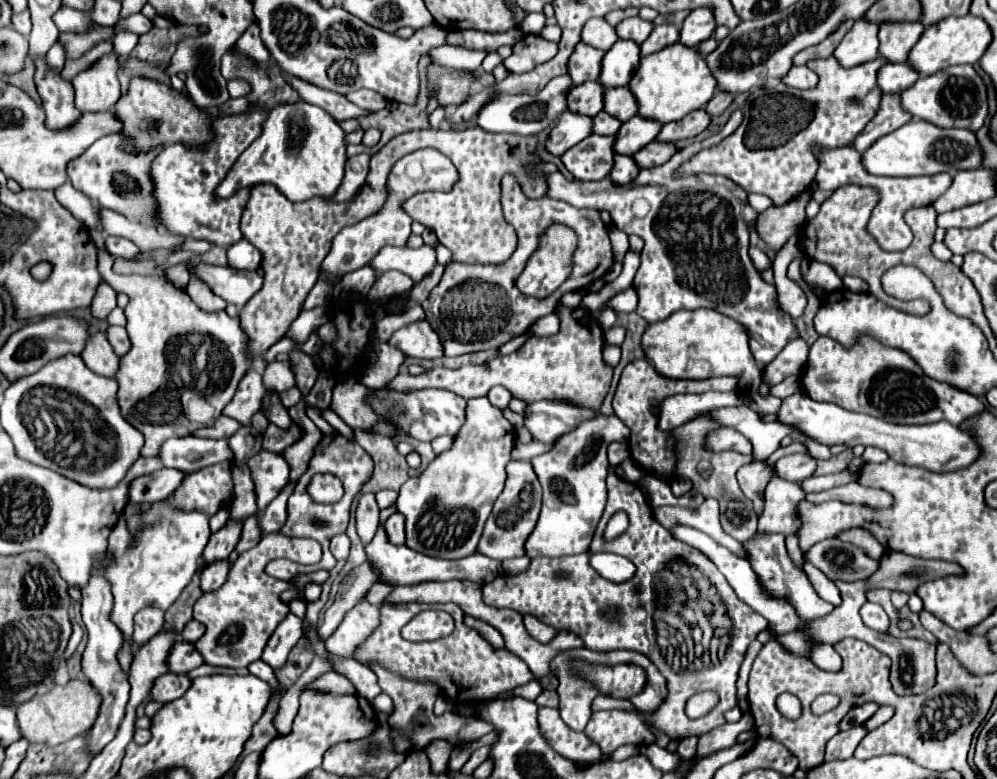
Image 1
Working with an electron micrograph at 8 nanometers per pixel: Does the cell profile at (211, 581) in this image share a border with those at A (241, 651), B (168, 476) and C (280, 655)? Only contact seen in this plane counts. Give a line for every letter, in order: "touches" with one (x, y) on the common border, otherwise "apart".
A: touches (222, 584)
B: apart
C: apart

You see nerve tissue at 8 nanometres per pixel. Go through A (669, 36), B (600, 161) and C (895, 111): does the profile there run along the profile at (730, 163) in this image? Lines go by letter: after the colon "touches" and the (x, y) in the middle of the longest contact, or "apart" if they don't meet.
A: apart
B: apart
C: touches (869, 121)

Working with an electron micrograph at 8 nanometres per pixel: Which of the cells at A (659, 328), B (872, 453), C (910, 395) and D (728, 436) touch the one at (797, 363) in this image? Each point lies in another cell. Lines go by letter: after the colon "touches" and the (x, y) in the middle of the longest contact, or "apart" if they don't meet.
A: touches (762, 375)
B: apart
C: touches (805, 361)
D: apart

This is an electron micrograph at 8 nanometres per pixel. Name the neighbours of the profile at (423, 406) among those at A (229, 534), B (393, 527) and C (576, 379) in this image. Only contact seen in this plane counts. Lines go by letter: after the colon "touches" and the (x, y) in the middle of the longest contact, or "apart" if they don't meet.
A: apart
B: apart
C: touches (426, 388)

